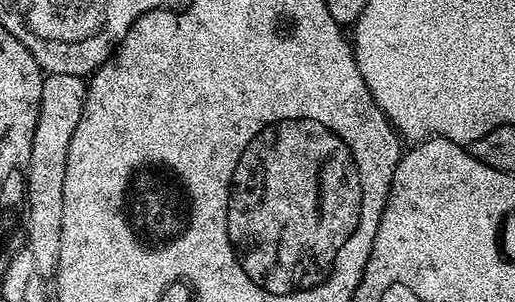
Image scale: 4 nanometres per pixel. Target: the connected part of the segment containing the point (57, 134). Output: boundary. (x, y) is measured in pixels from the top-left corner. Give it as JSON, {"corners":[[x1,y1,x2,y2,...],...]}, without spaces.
{"corners":[[76,75,43,76,40,111,36,119,36,135,32,135,32,155,26,168,26,204,28,216,24,221,28,252,36,259,36,271,50,279,58,268,60,227,64,211,64,167,68,163,68,143,76,123,80,123,82,103,86,99,87,82]]}

